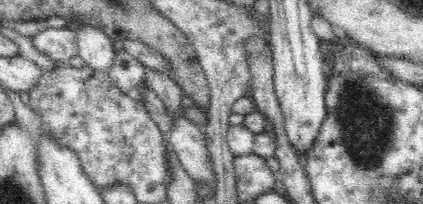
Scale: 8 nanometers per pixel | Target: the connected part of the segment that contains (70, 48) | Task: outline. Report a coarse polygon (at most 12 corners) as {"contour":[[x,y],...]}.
{"contour":[[73,26],[47,28],[32,37],[56,63],[78,55]]}

